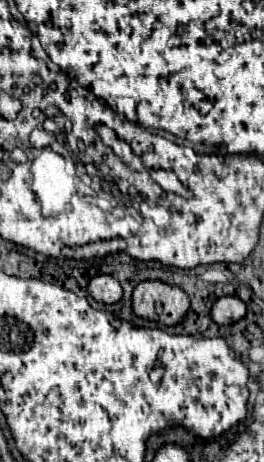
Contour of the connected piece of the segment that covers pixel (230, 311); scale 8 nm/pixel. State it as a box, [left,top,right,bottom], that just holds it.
[212,297,246,325]

